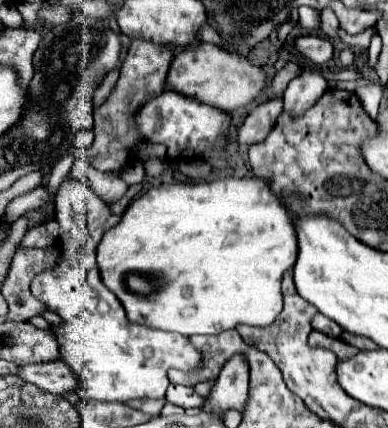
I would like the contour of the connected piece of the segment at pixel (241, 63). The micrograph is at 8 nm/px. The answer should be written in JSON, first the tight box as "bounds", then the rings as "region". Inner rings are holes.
{"bounds":[168,42,266,112],"region":[[[200,42],[196,46],[186,46],[176,54],[170,64],[168,84],[176,92],[196,98],[204,104],[234,112],[248,106],[260,96],[260,92],[266,88],[266,72],[264,68],[250,64],[244,56],[232,56],[232,52],[224,52],[214,44]]]}

